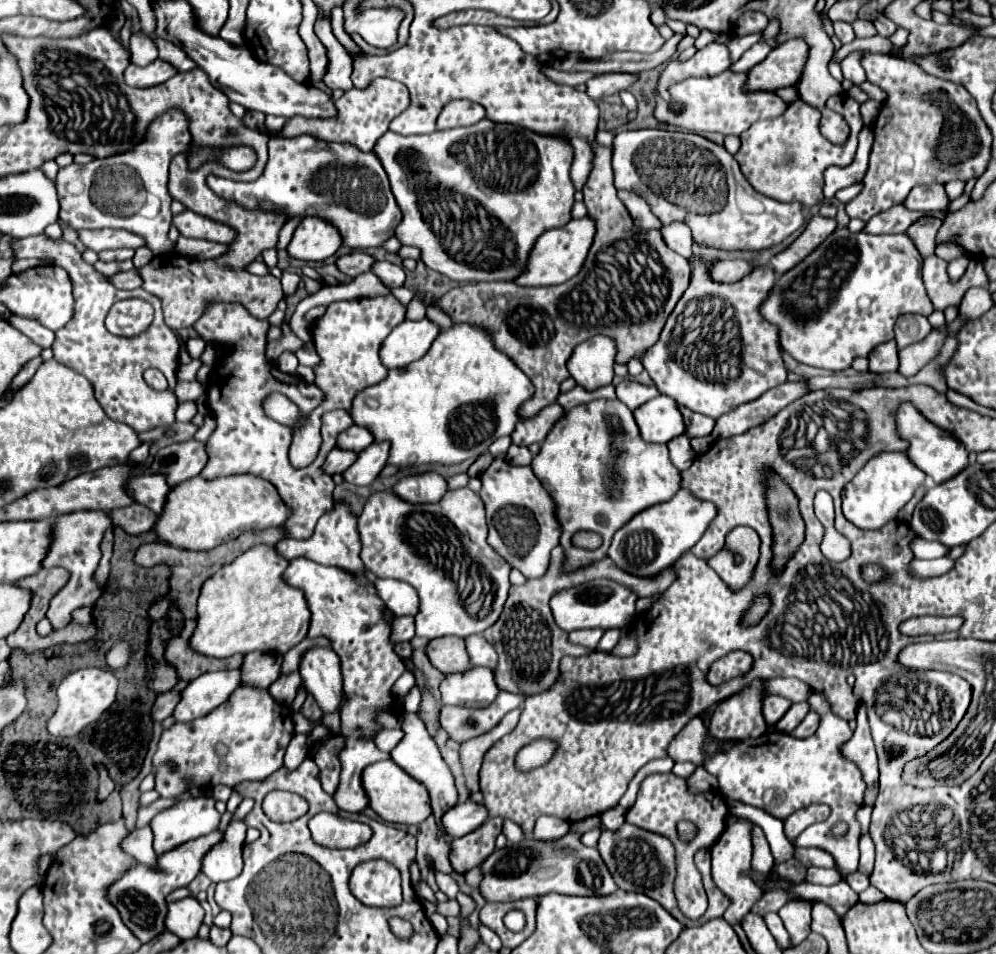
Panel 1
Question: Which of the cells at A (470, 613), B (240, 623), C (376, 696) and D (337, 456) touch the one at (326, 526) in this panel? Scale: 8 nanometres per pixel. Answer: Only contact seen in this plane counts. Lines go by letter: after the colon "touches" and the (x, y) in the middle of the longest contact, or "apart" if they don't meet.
A: touches (359, 542)
B: touches (278, 554)
C: touches (327, 565)
D: apart

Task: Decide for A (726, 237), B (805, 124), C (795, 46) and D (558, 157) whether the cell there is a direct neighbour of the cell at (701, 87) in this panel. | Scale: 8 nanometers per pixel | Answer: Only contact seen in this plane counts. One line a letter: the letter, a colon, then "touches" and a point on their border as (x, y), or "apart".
A: touches (689, 131)
B: touches (764, 118)
C: touches (753, 91)
D: apart

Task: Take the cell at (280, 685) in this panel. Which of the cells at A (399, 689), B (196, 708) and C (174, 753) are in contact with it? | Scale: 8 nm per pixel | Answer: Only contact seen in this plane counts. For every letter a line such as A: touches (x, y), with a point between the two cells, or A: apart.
A: apart
B: apart
C: touches (272, 696)

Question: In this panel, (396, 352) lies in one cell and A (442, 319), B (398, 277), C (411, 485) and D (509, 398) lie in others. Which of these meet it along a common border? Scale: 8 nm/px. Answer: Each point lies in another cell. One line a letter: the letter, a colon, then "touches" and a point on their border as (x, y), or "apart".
A: touches (433, 323)
B: apart
C: apart
D: touches (415, 359)

